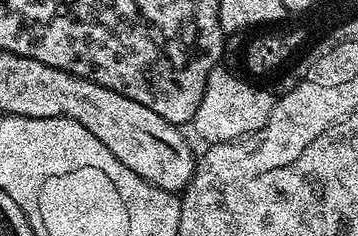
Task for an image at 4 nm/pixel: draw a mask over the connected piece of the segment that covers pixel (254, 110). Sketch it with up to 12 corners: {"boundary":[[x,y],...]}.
{"boundary":[[224,67],[190,121],[208,144],[249,136],[274,96]]}

